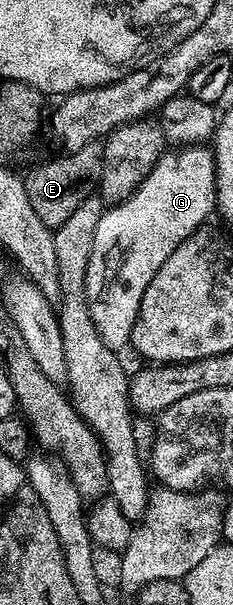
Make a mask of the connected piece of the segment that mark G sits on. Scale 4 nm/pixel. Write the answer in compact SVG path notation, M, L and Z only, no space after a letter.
M188 144L161 154L152 171L144 177L142 184L138 184L130 197L105 209L102 220L98 220L98 232L94 232L94 248L90 252L90 264L84 281L90 320L94 320L98 336L102 336L102 344L120 352L123 346L127 347L131 343L134 320L150 280L154 280L158 268L166 264L170 252L174 252L182 240L205 225L215 210L216 160L213 151L204 144Z

